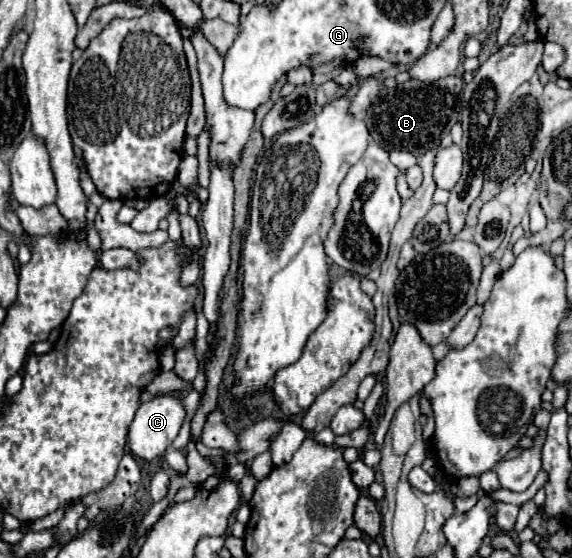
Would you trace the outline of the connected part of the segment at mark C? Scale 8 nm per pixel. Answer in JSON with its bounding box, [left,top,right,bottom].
[128,394,186,460]

